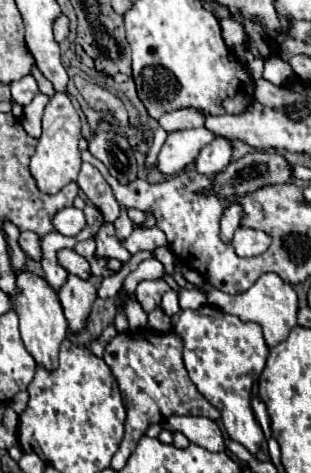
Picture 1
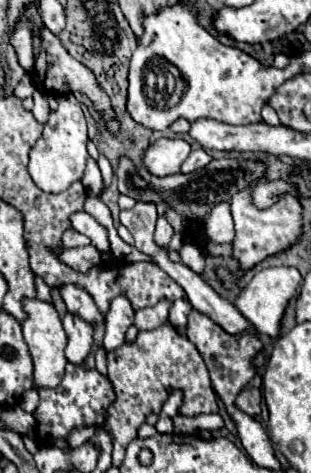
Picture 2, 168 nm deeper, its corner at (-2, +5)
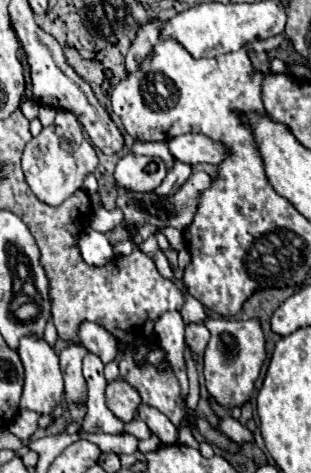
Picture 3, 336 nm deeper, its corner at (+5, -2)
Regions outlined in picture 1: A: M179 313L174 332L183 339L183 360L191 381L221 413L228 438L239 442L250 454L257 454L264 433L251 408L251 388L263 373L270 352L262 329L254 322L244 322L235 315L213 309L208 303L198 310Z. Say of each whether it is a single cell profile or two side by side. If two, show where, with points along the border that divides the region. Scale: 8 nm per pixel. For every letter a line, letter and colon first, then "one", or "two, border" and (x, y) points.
A: one

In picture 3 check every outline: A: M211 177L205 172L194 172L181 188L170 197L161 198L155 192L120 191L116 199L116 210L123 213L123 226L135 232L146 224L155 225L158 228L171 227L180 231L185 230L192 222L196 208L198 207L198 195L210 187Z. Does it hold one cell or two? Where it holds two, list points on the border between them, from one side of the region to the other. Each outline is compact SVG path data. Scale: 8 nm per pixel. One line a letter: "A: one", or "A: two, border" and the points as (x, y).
A: one

